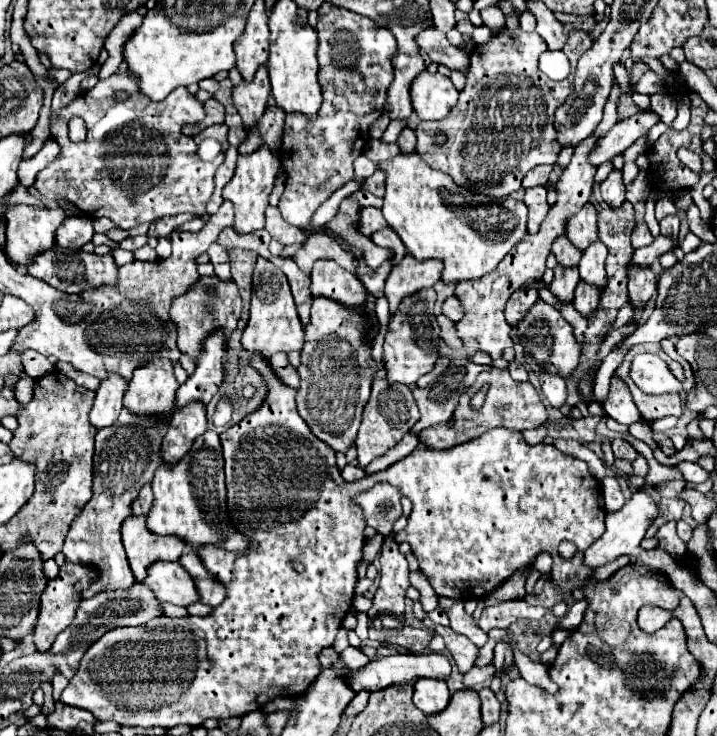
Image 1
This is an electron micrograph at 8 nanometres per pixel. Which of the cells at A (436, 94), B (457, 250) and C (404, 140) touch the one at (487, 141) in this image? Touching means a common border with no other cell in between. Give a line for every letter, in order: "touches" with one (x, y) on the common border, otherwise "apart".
A: touches (448, 114)
B: touches (440, 171)
C: touches (415, 139)

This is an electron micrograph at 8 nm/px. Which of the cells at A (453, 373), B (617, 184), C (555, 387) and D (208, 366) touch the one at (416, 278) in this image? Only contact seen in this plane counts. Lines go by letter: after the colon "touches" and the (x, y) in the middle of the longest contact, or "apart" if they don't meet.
A: apart
B: apart
C: apart
D: apart

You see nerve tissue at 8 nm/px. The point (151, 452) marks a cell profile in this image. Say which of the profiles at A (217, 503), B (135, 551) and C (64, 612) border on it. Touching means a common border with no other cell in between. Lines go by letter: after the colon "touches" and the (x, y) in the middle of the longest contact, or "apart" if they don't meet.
A: touches (154, 472)
B: touches (125, 549)
C: touches (86, 565)

